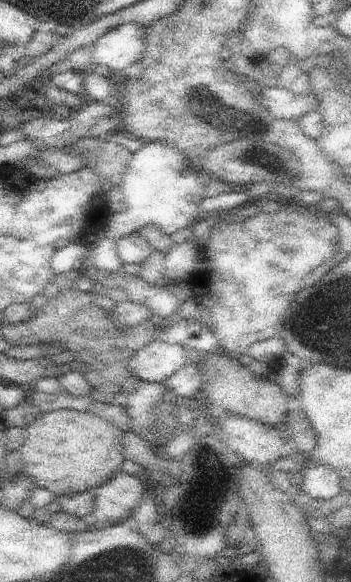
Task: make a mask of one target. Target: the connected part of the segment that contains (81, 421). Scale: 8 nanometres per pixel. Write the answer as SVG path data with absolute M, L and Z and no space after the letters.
M58 409L46 411L37 416L31 424L27 424L23 428L25 436L23 443L19 448L19 456L23 462L23 474L37 488L43 488L51 492L56 497L74 494L75 492L84 492L85 490L93 490L102 486L121 468L123 458L121 454L121 432L116 426L109 424L105 418L97 416L97 414L89 414L89 412L78 412L73 409Z

